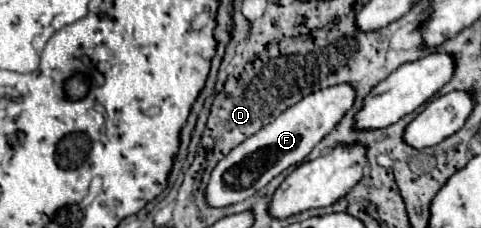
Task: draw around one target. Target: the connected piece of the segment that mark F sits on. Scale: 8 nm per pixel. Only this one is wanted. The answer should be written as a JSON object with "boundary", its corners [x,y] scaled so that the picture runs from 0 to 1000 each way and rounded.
{"boundary":[[[705,368],[705,377],[651,404],[634,421],[626,447],[617,447],[613,465],[597,474],[563,544],[547,553],[538,579],[530,579],[493,649],[484,649],[443,737],[426,833],[426,886],[443,912],[468,912],[468,904],[505,886],[509,868],[543,833],[576,763],[597,746],[605,719],[630,711],[651,658],[651,640],[667,623],[667,605],[684,588],[692,553],[713,518],[713,500],[730,474],[734,439],[738,439],[738,395],[726,368]]]}

